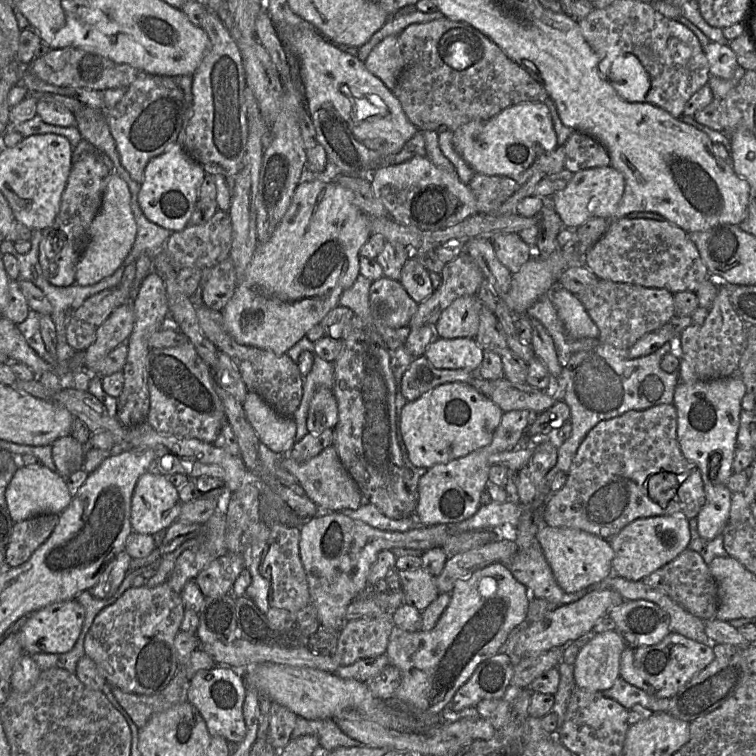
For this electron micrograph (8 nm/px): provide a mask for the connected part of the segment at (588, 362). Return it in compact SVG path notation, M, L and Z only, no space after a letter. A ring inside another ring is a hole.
M679 340L665 343L654 353L629 359L628 349L619 349L610 344L600 342L596 347L588 351L579 351L574 353L567 364L562 369L563 379L563 401L570 408L570 422L572 424L572 433L569 439L558 447L558 457L556 465L546 475L546 483L551 488L555 476L560 473L567 473L570 470L572 461L577 450L585 439L586 435L599 422L618 417L631 410L645 410L656 405L673 404L675 388L679 382L679 370L673 373L667 373L661 368L661 360L668 353L675 354L679 359L682 353L679 350Z

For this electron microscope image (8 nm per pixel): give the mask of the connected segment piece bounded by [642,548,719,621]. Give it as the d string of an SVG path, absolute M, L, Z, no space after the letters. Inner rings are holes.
M687 548L674 560L642 580L646 585L669 596L690 614L704 620L715 619L718 610L718 588L709 566L697 552Z

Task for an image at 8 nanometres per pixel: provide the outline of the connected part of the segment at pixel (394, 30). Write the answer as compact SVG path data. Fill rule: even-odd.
M418 9L410 14L389 17L385 25L378 30L367 43L358 48L357 57L364 62L372 49L385 37L391 35L398 36L411 24L430 22L444 17L444 14L439 10L432 13L424 13Z

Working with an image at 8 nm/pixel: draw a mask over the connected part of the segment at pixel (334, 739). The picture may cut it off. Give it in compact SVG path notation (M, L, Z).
M297 717L291 739L305 735L318 738L320 752L330 752L338 747L365 747L342 732L333 719L308 720Z

